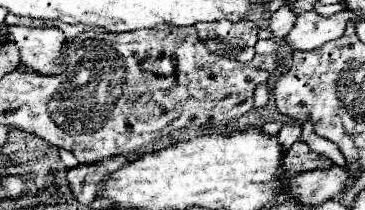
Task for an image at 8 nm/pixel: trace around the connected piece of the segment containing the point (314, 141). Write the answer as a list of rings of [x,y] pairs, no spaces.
[[[310,121],[302,125],[301,139],[308,144],[312,151],[326,156],[337,166],[343,166],[346,163],[346,159],[338,146],[325,138],[317,136]]]

